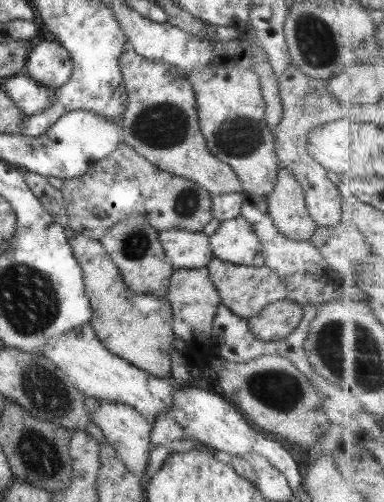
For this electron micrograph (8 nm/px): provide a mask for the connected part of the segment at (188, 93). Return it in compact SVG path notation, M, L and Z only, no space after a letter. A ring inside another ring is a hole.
M128 43L120 57L120 68L128 93L119 131L122 142L159 169L194 181L212 197L242 192L242 183L232 167L215 157L207 147L198 122L195 90L187 73L137 55Z

